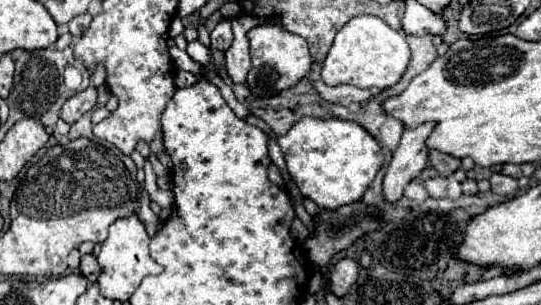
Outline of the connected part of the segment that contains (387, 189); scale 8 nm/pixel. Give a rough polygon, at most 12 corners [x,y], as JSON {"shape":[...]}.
{"shape":[[434,125],[406,129],[384,175],[384,199],[396,203],[426,167]]}

